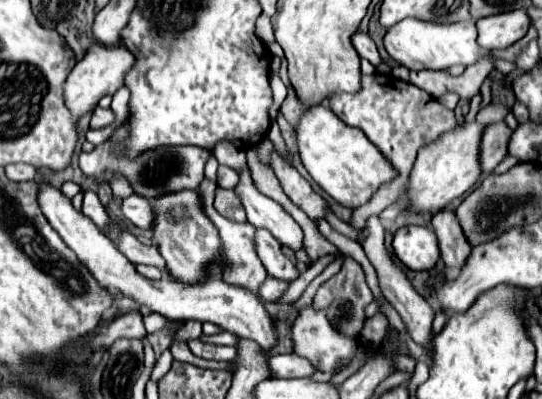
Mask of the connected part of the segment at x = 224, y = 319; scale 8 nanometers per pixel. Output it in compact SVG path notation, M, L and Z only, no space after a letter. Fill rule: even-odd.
M39 183L39 205L51 227L59 233L59 237L71 247L81 263L89 267L93 277L99 281L101 287L113 291L113 293L123 293L133 297L137 303L147 305L155 313L161 313L167 319L173 321L189 321L189 319L199 319L199 321L211 321L219 327L223 327L229 333L235 333L237 337L247 337L257 341L265 351L271 351L275 347L275 323L271 323L271 315L267 315L263 301L249 293L247 289L233 287L223 283L221 279L205 279L205 283L193 283L193 285L183 285L175 283L169 279L161 281L151 281L135 271L135 265L87 219L81 211L75 211L71 201L55 187L47 183Z

